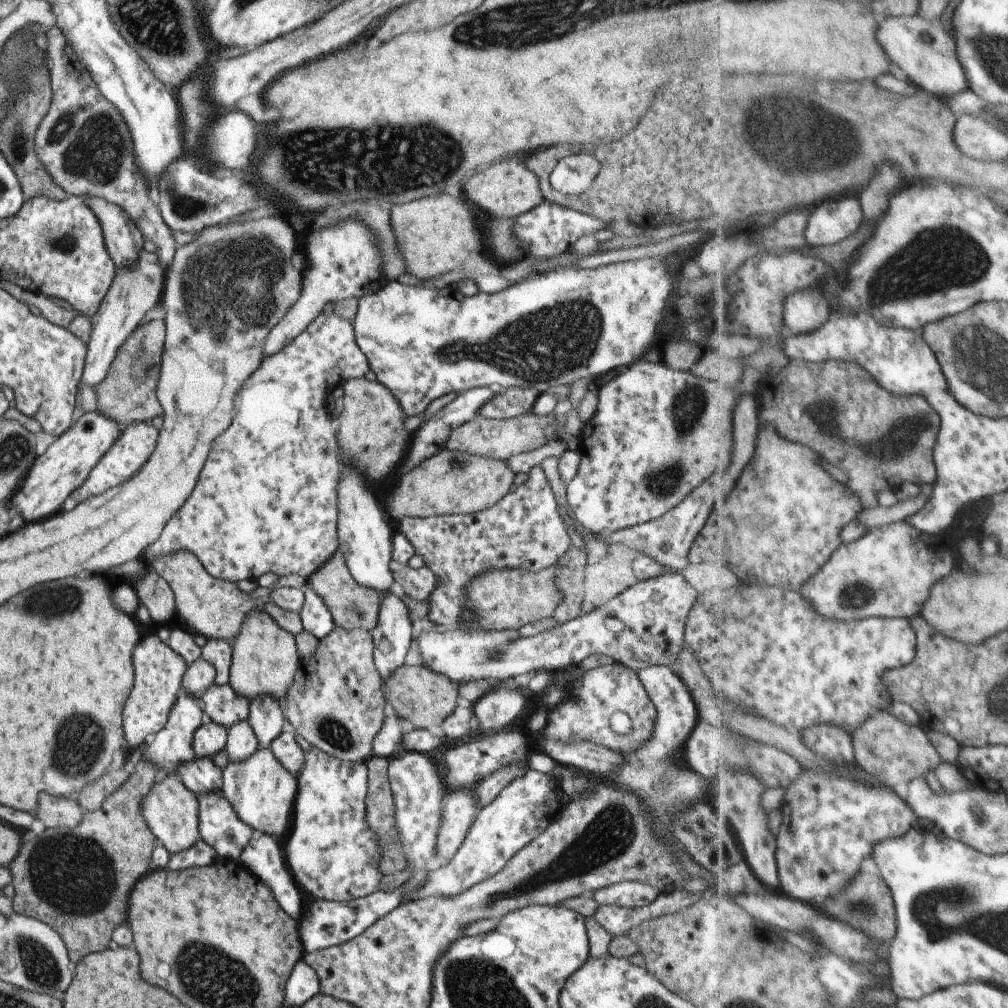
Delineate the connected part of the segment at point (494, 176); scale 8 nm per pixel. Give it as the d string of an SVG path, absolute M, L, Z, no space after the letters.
M512 156L512 160L504 158L494 164L490 164L484 170L478 170L476 176L466 186L466 196L476 204L480 210L496 216L496 218L517 219L519 216L534 210L538 204L544 202L540 189L539 178L528 170L528 164L524 164L526 156Z

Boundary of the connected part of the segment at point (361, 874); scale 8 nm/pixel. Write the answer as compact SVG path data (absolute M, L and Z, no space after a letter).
M310 748L296 776L298 792L292 824L281 841L284 860L296 886L316 900L344 902L374 894L380 886L378 840L364 822L368 776L365 762L344 762Z

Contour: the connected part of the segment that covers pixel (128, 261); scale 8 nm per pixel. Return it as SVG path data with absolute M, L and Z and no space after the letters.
M84 196L83 203L100 220L104 242L116 269L134 268L143 248L144 234L120 206L100 196Z

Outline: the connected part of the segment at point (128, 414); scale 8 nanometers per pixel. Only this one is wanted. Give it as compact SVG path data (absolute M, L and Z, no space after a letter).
M153 320L140 324L120 346L114 362L108 368L106 378L96 384L96 412L102 412L116 420L123 427L136 422L151 422L155 416L163 414L158 402L156 384L160 374L160 364L164 352L167 328L165 321Z

